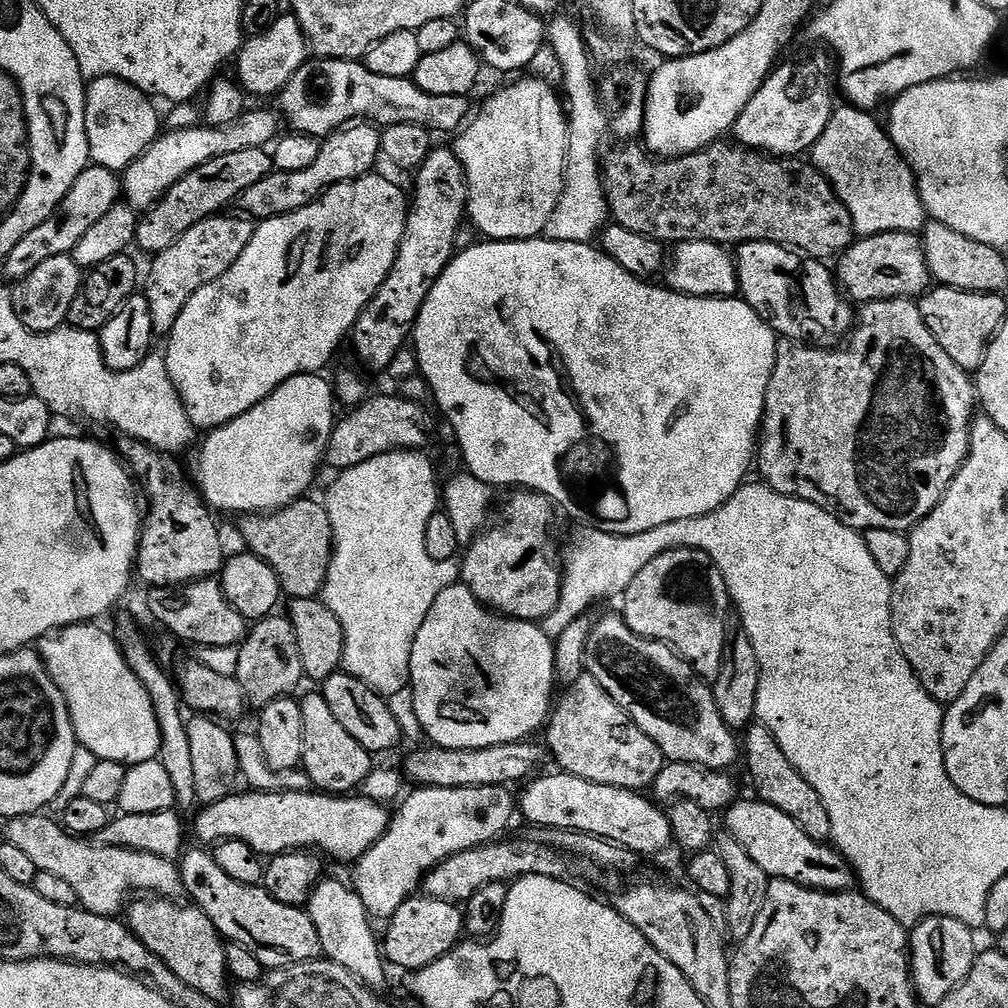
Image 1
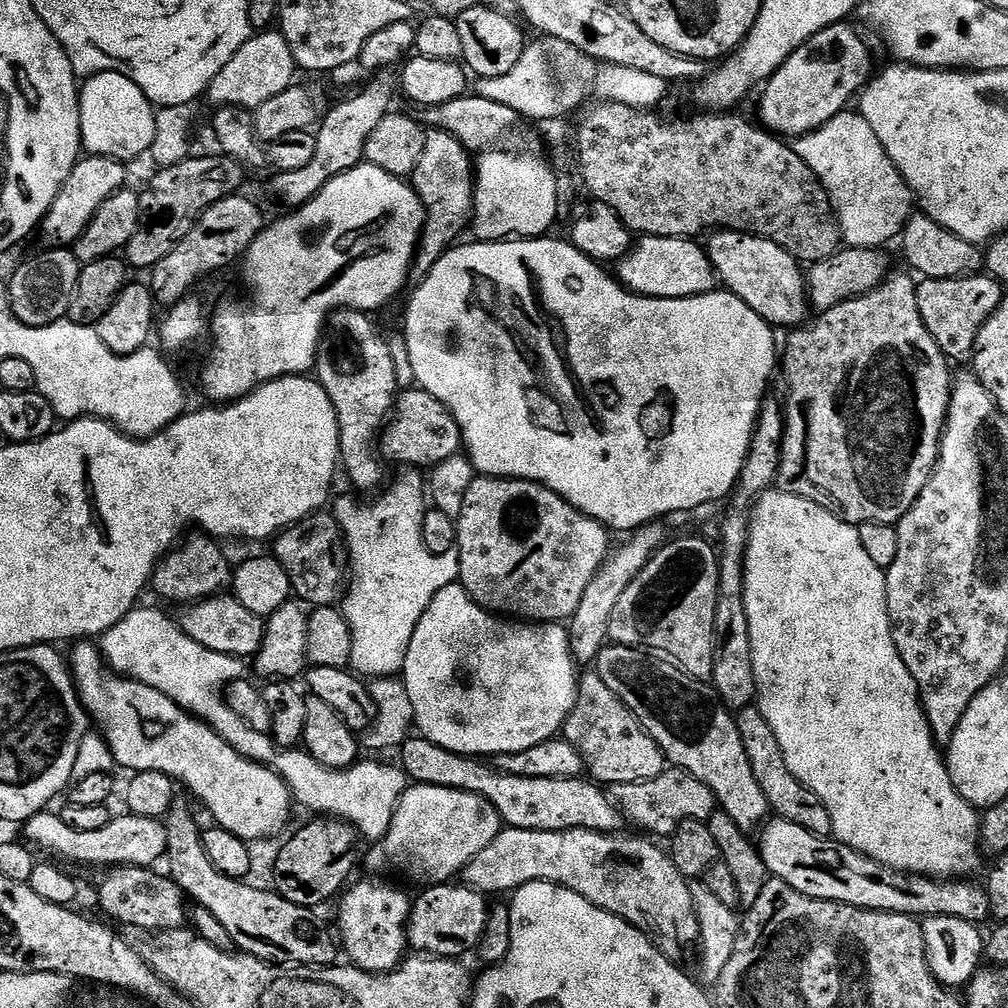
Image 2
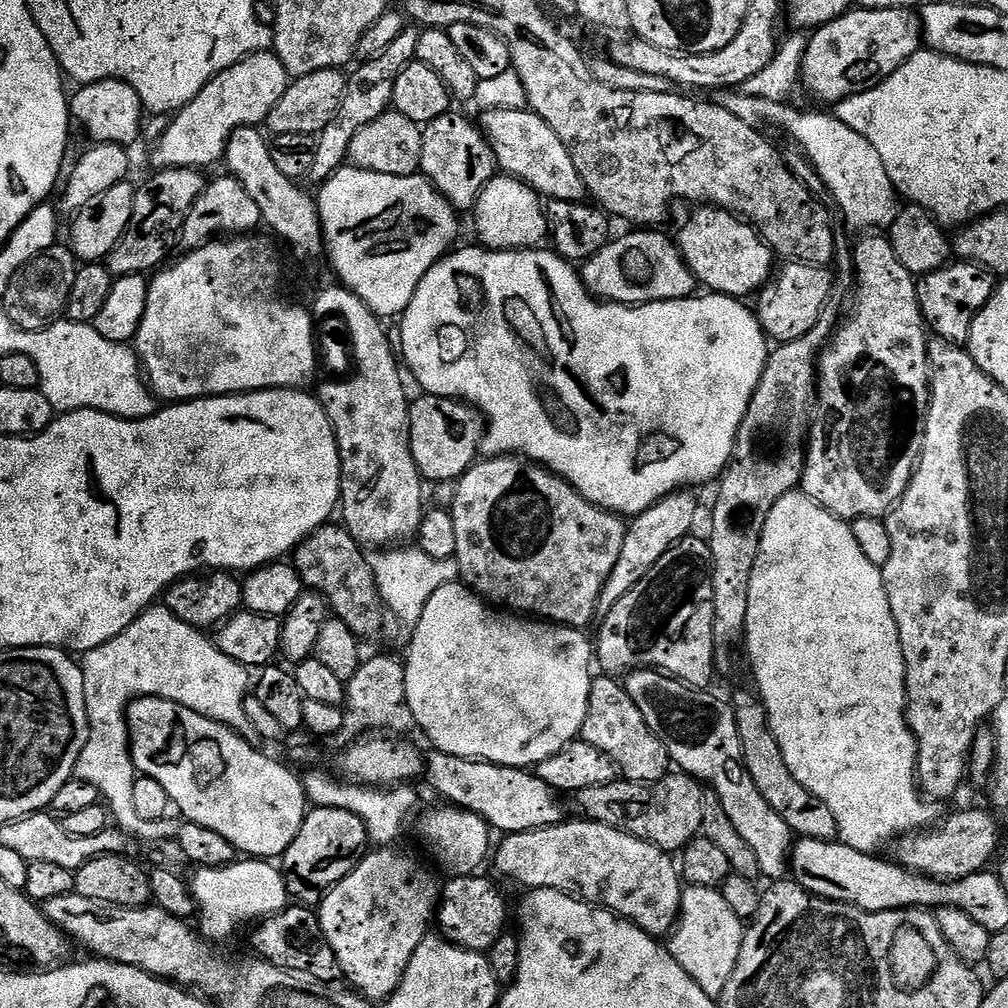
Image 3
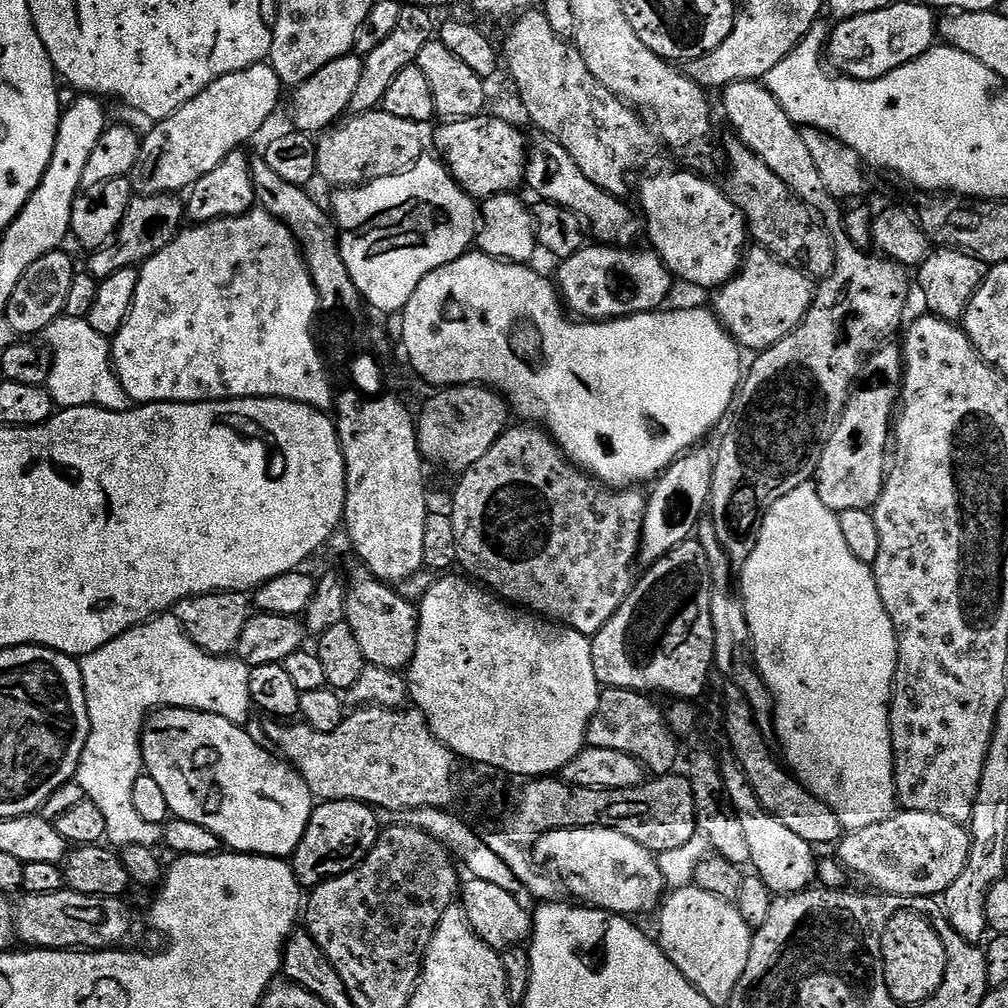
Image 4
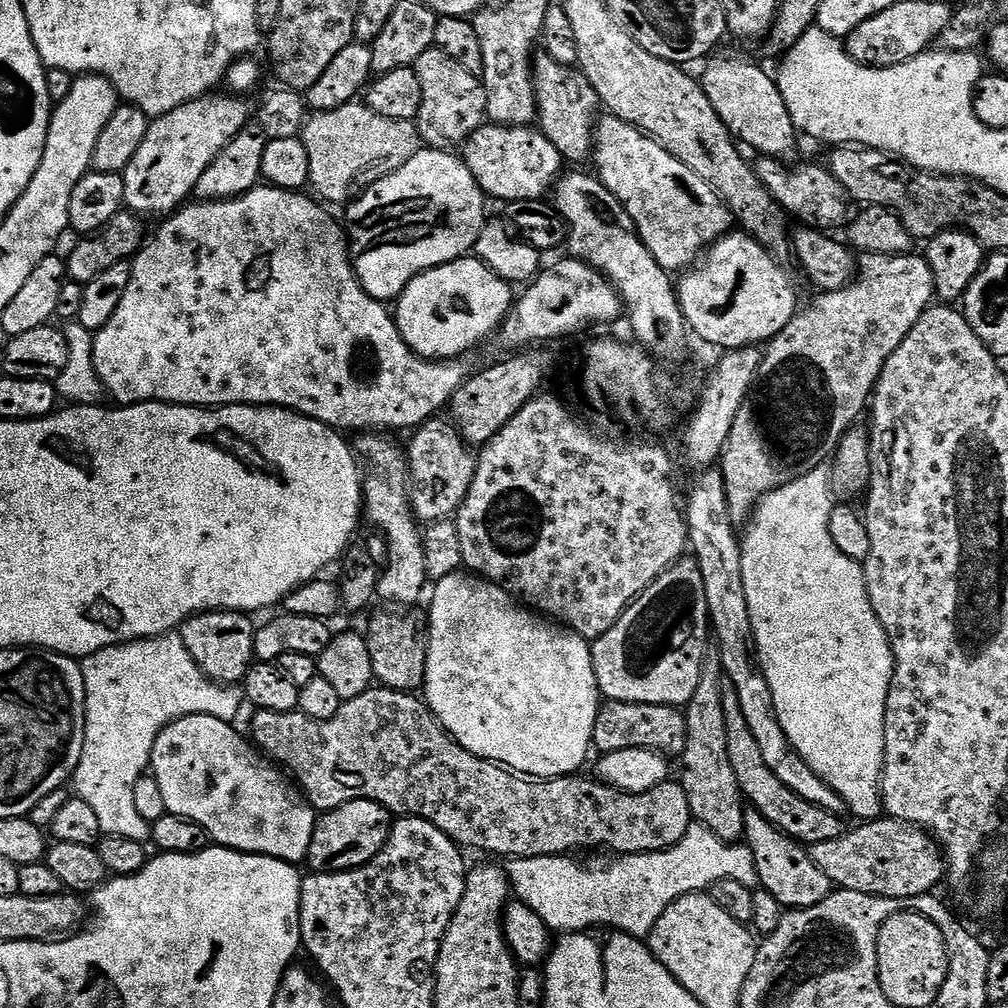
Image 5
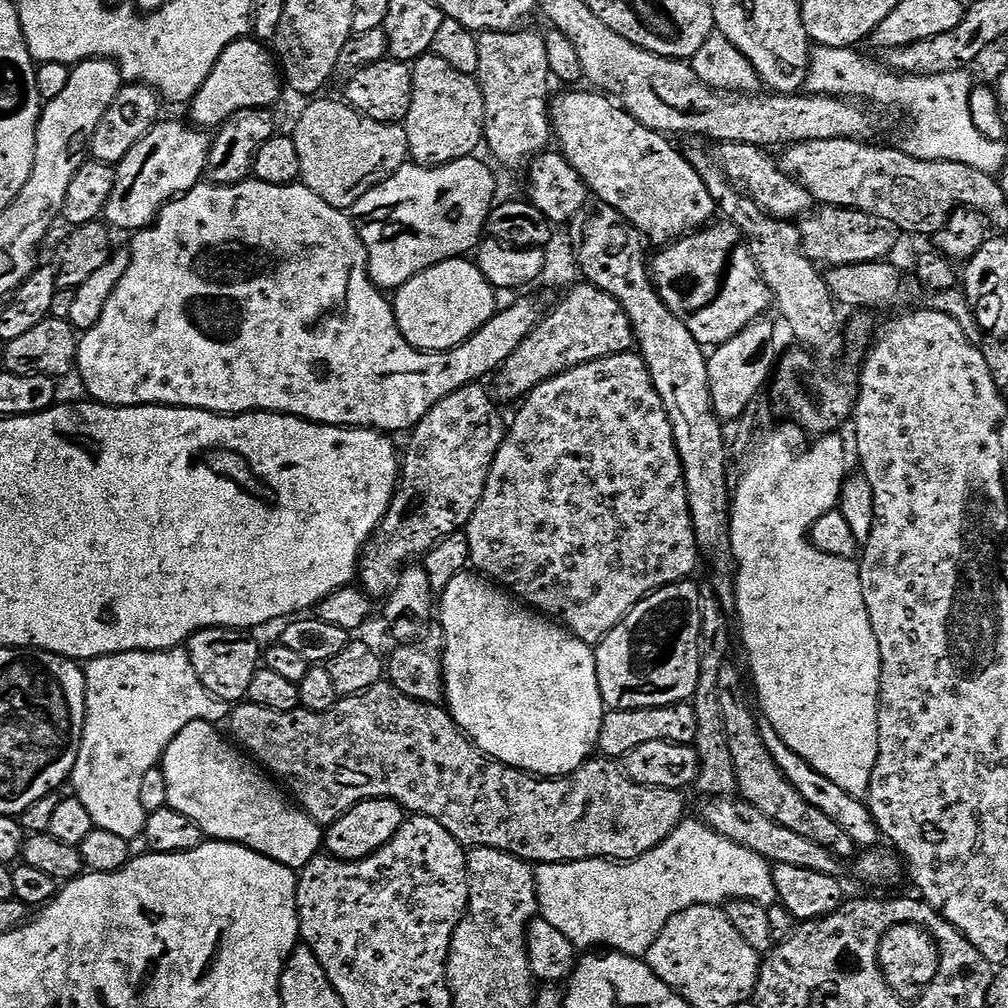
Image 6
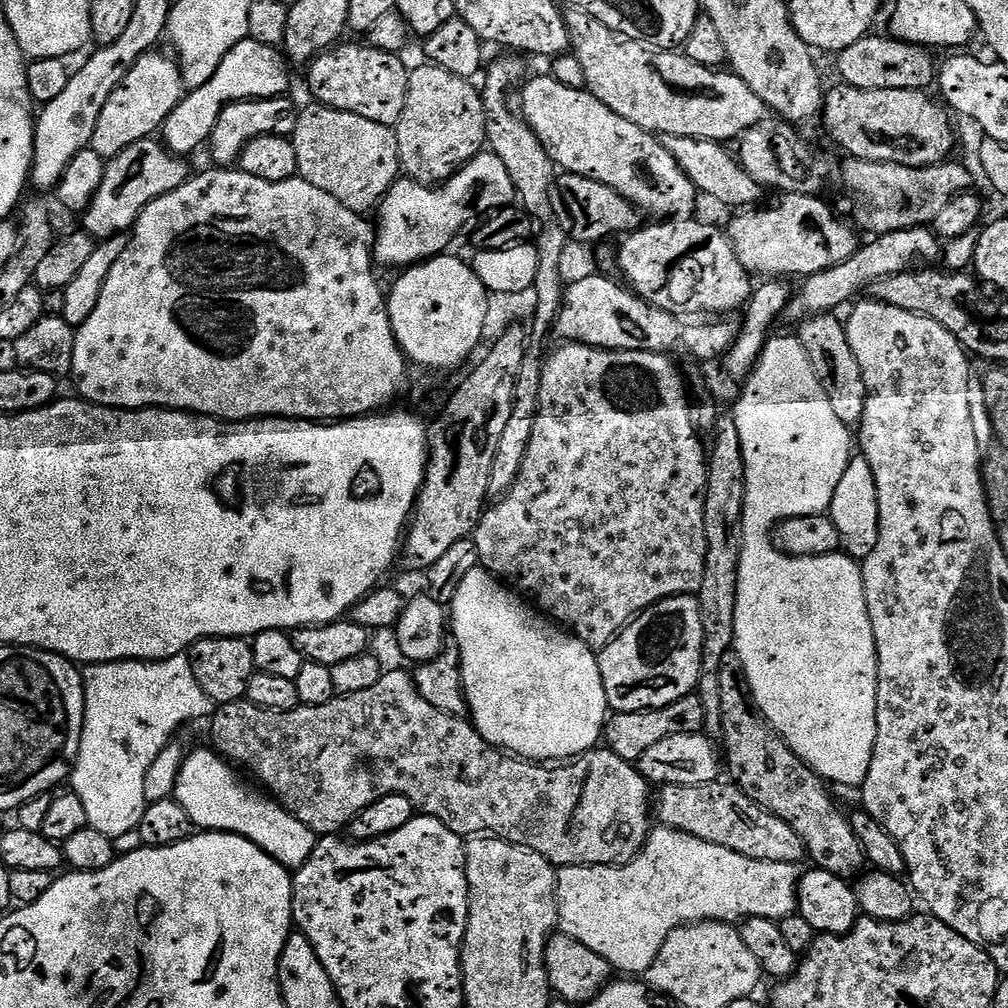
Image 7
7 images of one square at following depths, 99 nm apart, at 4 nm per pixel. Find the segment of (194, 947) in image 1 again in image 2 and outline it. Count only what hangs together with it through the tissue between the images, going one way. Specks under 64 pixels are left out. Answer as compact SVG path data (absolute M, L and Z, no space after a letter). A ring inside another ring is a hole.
M112 866L103 873L96 900L106 915L132 928L141 928L144 932L159 934L165 930L183 929L189 919L186 897L171 876L163 871L156 872L155 867L130 868Z

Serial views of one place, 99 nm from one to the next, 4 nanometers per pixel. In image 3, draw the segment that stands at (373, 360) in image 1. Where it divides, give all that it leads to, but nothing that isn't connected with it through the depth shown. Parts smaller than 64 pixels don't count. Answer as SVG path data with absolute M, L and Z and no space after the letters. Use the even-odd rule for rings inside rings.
M449 110L442 118L434 118L434 122L423 125L420 172L451 202L457 213L465 214L475 209L482 190L497 175L498 165L496 155L479 127L459 116L456 110Z

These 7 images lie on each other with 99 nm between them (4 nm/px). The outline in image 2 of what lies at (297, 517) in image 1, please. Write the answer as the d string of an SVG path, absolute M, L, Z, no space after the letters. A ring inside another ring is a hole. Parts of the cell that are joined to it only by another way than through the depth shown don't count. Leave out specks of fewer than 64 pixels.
M321 510L311 517L310 525L312 524L312 528L304 528L308 526L286 528L274 540L276 560L282 566L282 570L286 570L286 574L292 583L293 593L308 606L335 605L341 599L346 588L346 581L350 576L350 557L348 544L344 541L344 531L340 529L340 523L336 521L335 515L328 513L327 516L326 513L327 511Z

